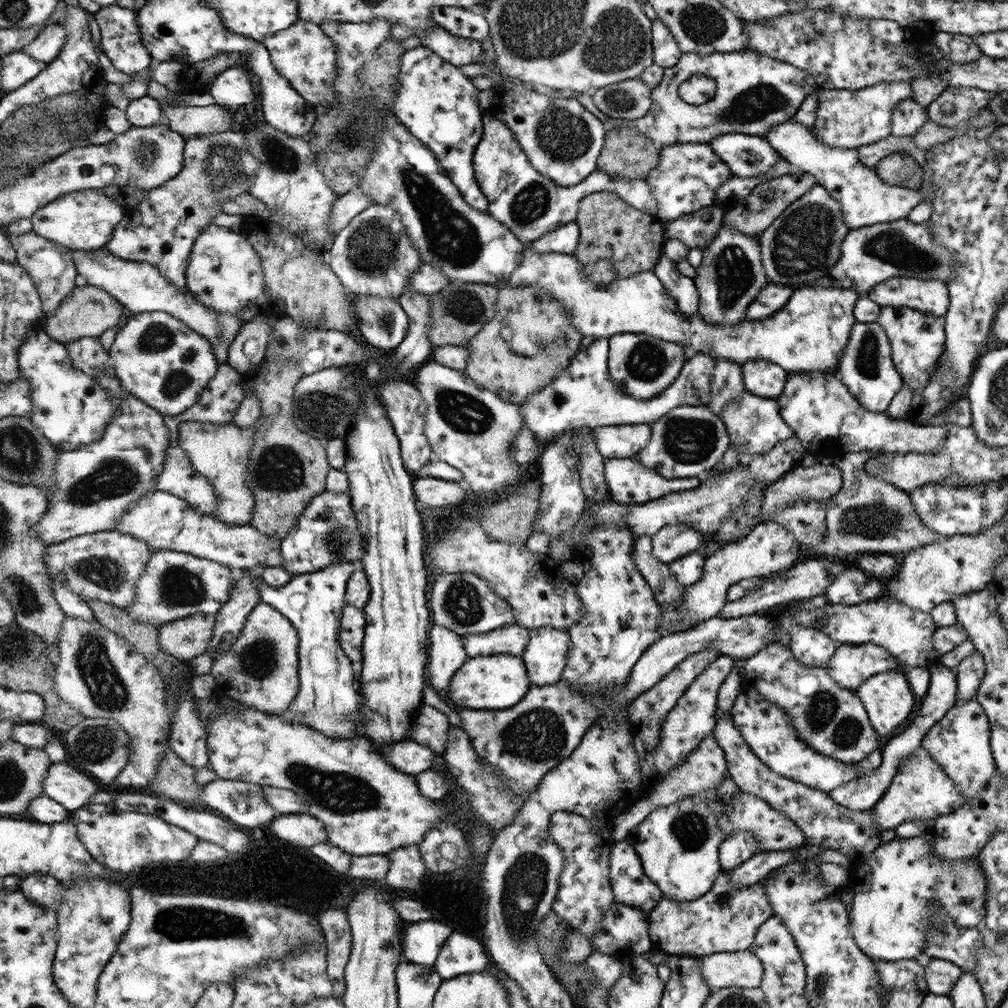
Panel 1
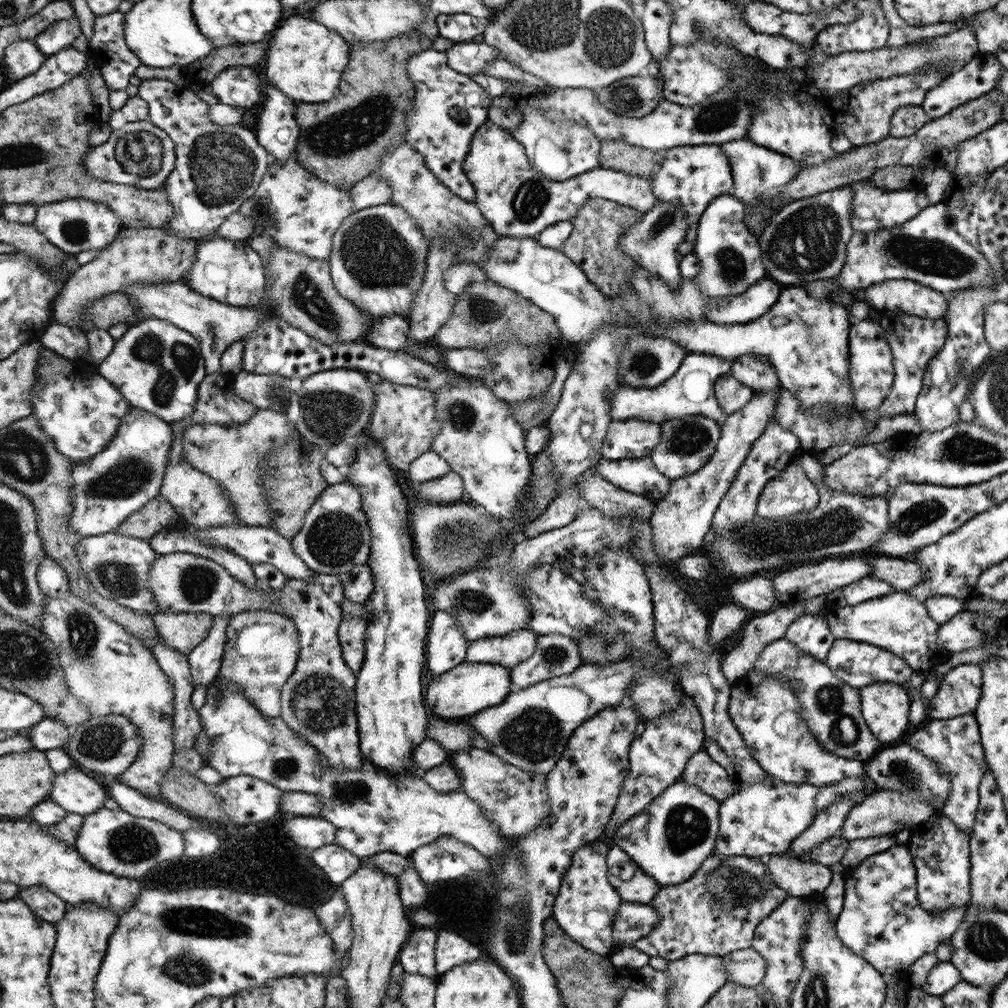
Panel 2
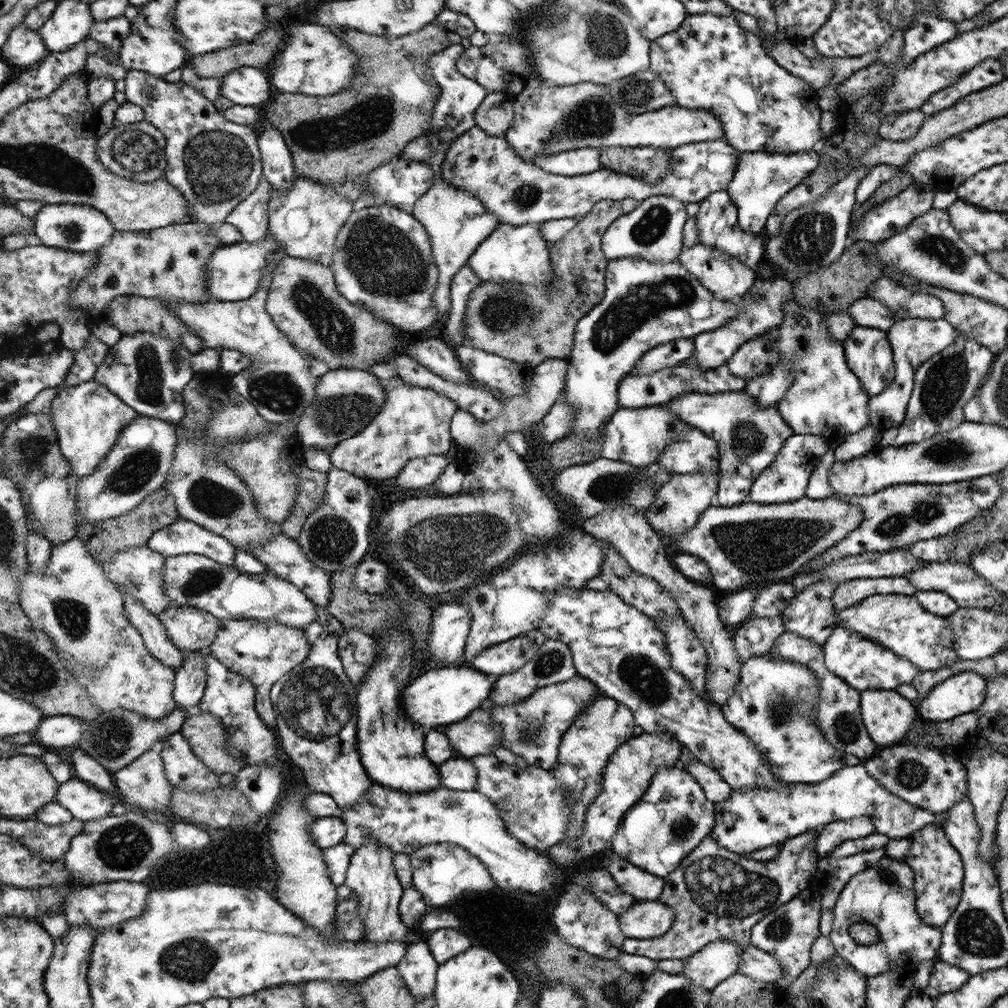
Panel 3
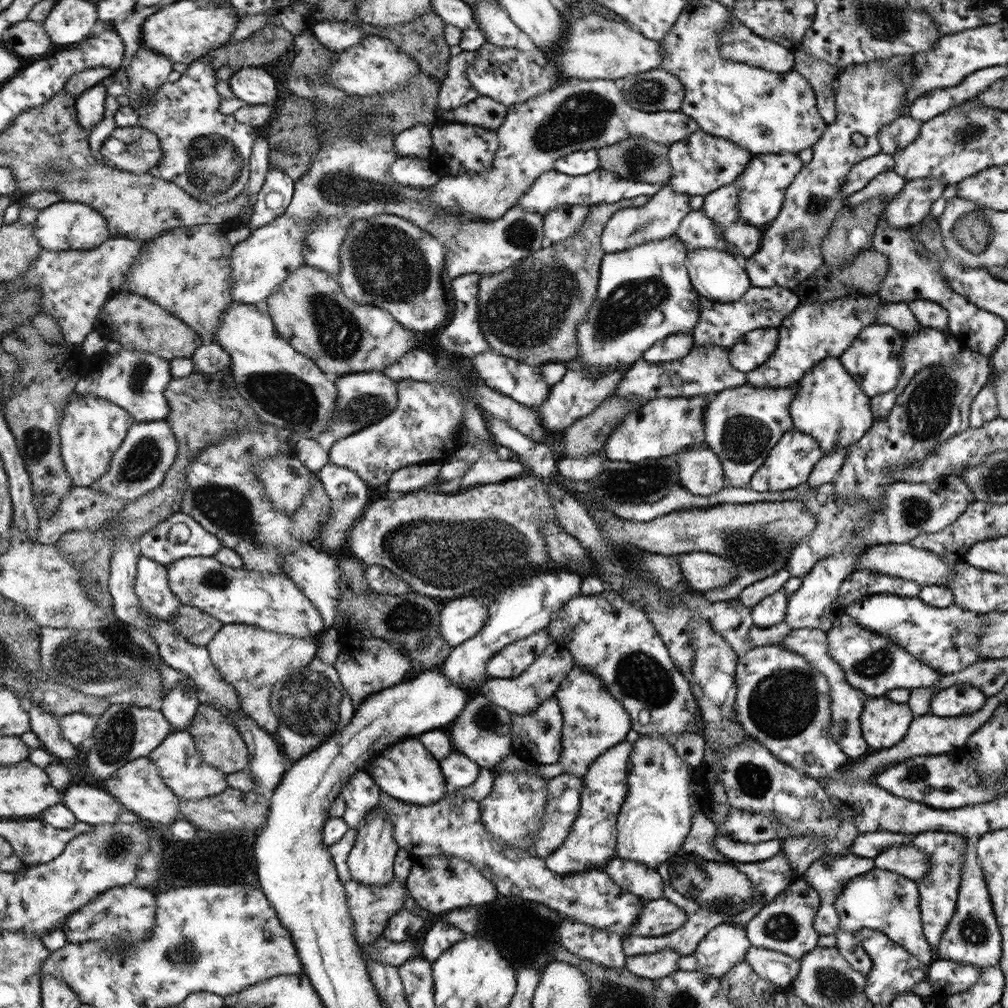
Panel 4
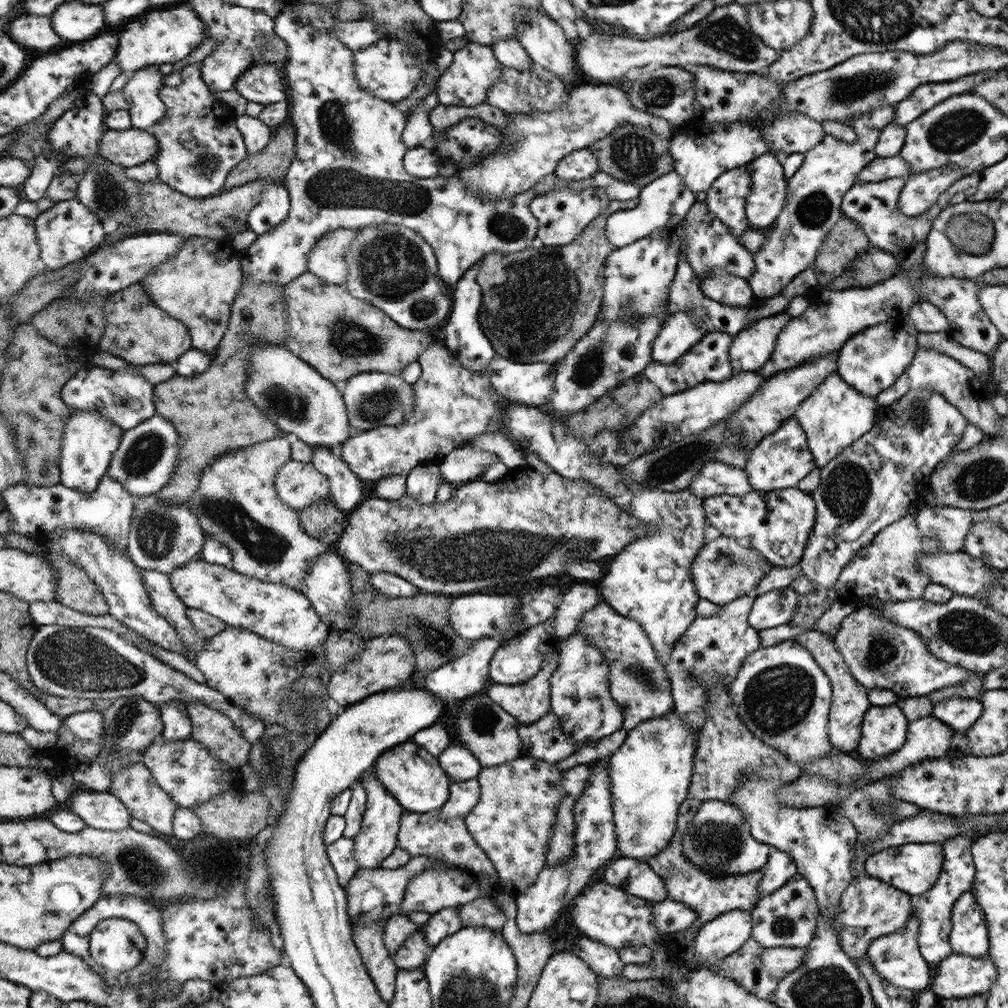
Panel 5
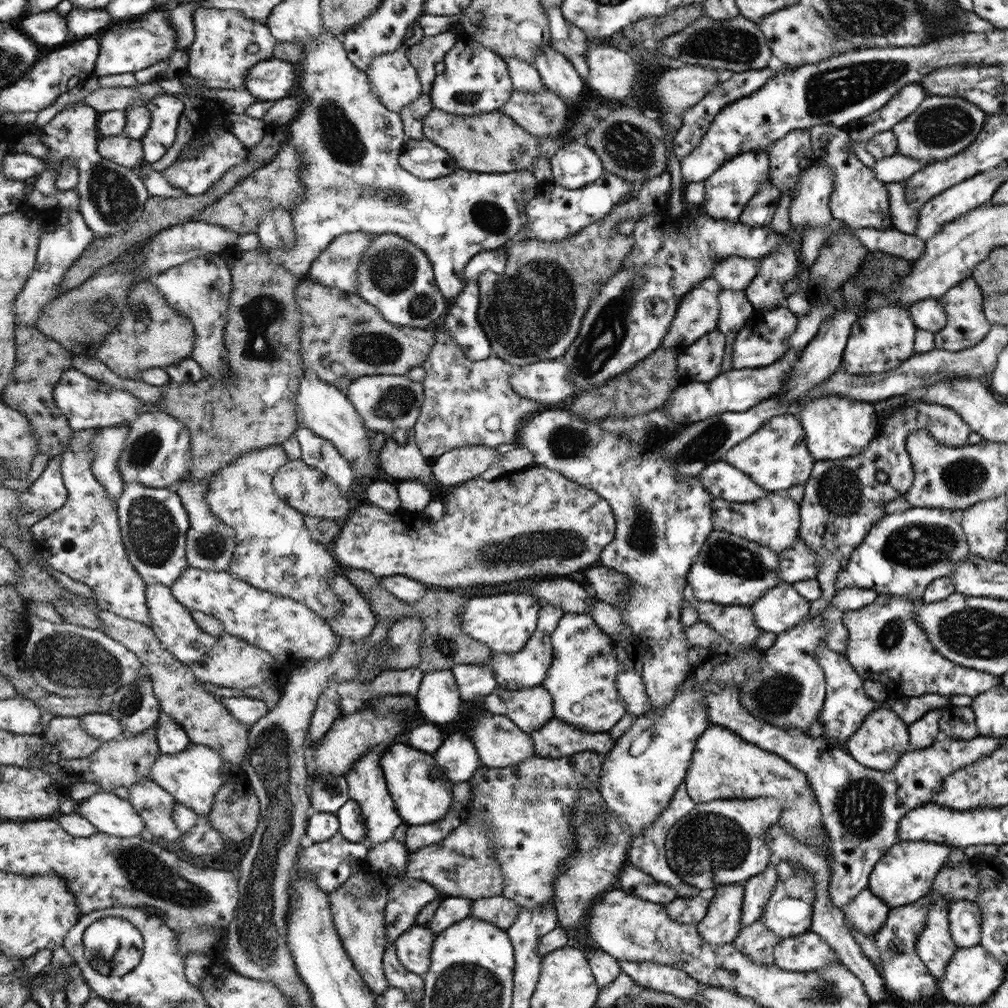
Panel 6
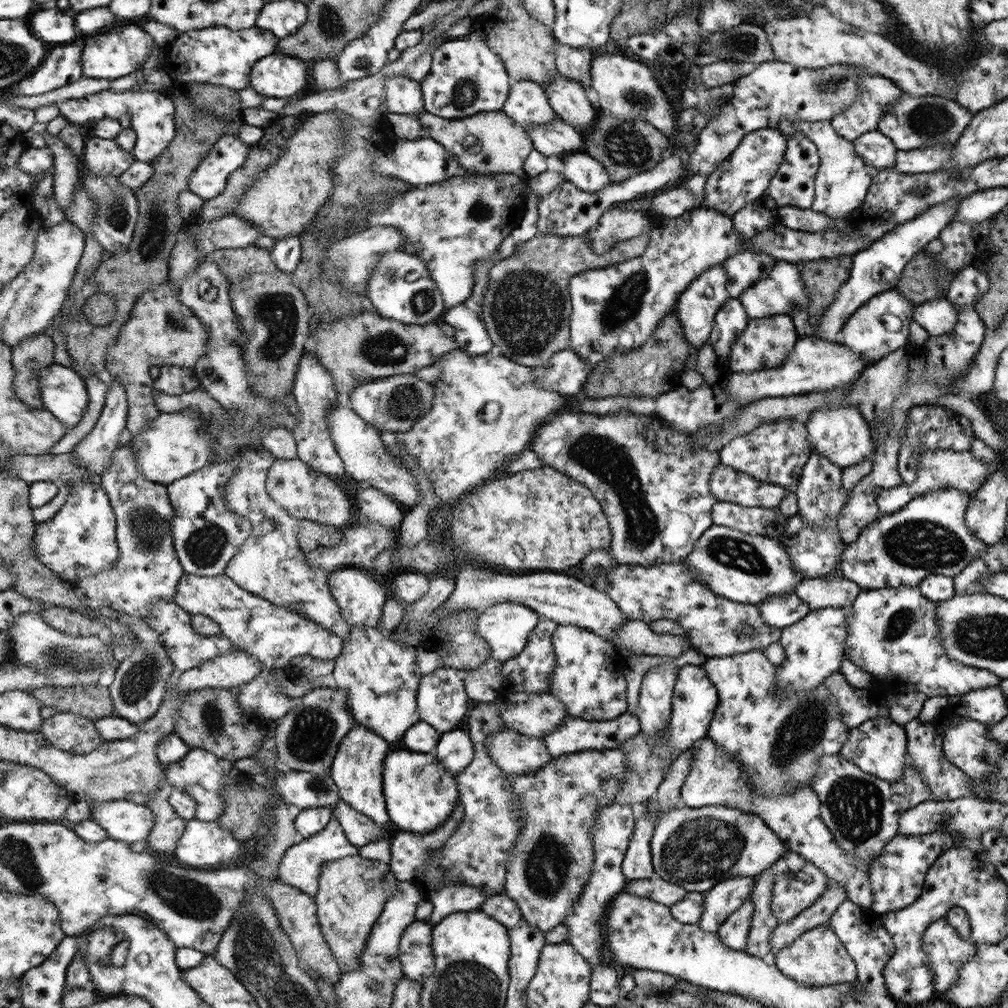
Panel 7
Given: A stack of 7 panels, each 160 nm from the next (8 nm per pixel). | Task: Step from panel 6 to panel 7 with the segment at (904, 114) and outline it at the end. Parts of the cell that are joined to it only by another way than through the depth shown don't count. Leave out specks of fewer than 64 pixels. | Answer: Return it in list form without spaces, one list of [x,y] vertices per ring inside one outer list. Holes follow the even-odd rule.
[[[883,76],[866,77],[859,88],[859,99],[830,121],[833,130],[851,143],[866,132],[877,130],[884,113],[904,94],[895,82]]]

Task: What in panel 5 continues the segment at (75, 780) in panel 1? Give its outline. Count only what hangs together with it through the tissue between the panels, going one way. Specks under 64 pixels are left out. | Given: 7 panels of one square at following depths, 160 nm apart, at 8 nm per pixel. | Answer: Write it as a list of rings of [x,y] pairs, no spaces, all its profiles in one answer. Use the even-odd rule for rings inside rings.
[[[80,788],[68,800],[66,808],[77,814],[92,828],[124,830],[130,826],[130,813],[127,805],[108,790],[94,791]]]

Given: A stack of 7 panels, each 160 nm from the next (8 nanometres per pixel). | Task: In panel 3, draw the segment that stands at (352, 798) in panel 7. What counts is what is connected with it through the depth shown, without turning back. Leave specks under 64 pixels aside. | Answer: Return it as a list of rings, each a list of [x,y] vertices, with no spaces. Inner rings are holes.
[[[366,843],[356,849],[350,857],[350,868],[347,871],[345,886],[357,896],[360,918],[365,926],[366,941],[392,942],[402,941],[406,936],[406,925],[403,924],[399,904],[405,888],[398,881],[394,868],[395,853],[385,844]]]

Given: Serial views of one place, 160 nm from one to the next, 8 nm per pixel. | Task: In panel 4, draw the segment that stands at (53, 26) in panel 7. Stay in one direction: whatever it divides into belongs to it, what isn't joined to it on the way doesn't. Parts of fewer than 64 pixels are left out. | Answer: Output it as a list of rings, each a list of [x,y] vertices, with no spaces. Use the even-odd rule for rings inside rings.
[[[23,20],[13,24],[1,38],[1,43],[20,58],[44,56],[54,50],[54,42],[48,36],[43,23]]]

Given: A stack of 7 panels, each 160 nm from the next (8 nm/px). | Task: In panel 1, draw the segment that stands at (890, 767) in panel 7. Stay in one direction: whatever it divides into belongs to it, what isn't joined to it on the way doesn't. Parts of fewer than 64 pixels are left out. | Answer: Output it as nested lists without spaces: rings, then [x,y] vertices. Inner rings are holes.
[[[884,672],[865,680],[855,691],[866,709],[871,728],[880,736],[891,738],[914,708],[914,693],[905,677],[905,672]]]

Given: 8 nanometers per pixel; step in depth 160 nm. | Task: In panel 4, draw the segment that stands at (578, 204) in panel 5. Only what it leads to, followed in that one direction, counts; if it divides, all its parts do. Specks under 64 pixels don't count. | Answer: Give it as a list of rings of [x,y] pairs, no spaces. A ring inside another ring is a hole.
[[[564,206],[543,214],[543,232],[546,243],[558,243],[570,238],[578,232],[590,207]]]

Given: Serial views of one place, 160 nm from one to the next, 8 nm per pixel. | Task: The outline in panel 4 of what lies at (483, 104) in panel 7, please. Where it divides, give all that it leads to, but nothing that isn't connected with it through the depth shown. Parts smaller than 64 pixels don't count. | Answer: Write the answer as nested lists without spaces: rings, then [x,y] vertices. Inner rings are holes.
[[[462,51],[449,58],[445,79],[439,88],[438,112],[455,111],[479,98],[481,94],[467,76],[467,68],[475,62],[476,55],[477,51]]]

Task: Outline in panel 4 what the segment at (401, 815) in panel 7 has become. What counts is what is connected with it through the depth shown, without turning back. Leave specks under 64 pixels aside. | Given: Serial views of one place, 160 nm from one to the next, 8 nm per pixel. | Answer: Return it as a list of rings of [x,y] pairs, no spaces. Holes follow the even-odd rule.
[[[408,738],[408,740],[386,747],[373,756],[370,762],[367,763],[366,770],[375,779],[375,783],[382,789],[383,794],[410,804],[424,805],[438,803],[446,796],[445,776],[442,776],[443,772],[440,772],[440,765],[436,757],[431,755],[431,751],[424,748],[424,744],[419,738],[416,738],[416,740]]]

